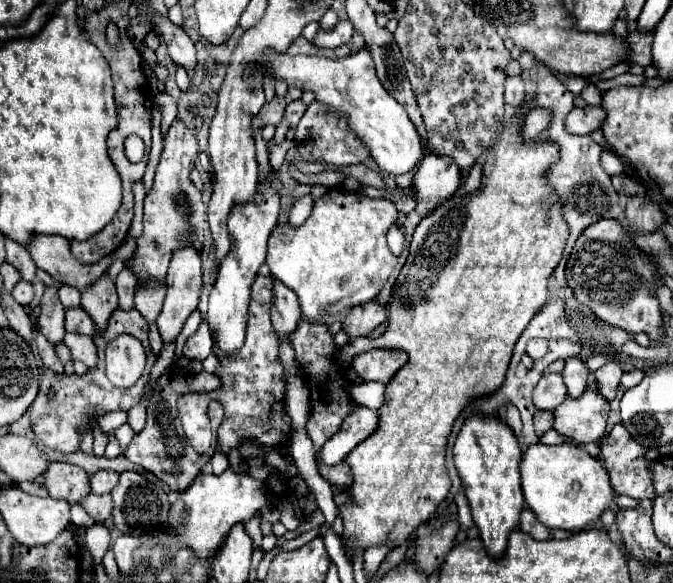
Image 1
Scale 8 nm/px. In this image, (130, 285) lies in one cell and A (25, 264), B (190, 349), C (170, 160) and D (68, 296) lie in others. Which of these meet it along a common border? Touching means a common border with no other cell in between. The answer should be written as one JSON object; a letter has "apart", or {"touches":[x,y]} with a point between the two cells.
{"A":"apart","B":"apart","C":{"touches":[134,272]},"D":"apart"}

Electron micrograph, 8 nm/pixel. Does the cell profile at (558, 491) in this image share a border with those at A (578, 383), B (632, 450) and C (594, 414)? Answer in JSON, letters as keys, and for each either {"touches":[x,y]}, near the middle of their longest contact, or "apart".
{"A":"apart","B":{"touches":[608,476]},"C":{"touches":[573,442]}}

